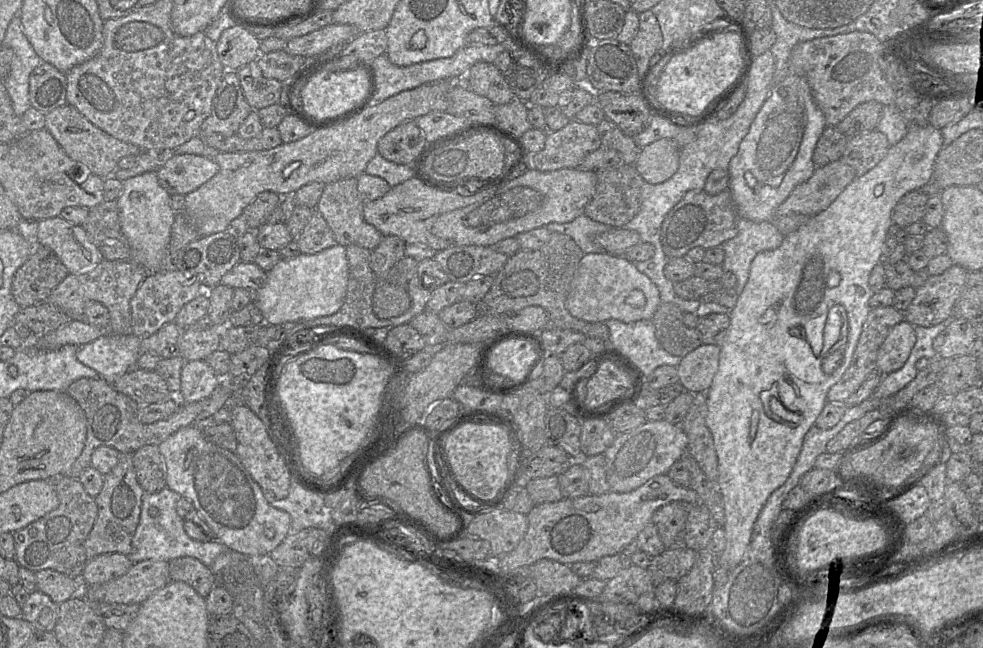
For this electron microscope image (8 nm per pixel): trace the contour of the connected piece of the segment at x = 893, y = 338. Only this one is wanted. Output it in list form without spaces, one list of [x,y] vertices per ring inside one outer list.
[[[907,320],[895,324],[879,347],[876,368],[883,374],[900,369],[915,344],[915,327]]]

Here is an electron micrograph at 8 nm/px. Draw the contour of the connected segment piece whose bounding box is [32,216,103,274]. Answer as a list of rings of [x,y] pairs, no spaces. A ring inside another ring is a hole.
[[[60,216],[37,221],[32,233],[40,245],[55,252],[69,274],[86,273],[103,261],[102,254],[91,241],[82,225],[72,224]]]

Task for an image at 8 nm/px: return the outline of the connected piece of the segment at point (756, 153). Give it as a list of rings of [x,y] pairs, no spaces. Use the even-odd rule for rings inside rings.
[[[788,74],[782,81],[773,84],[748,133],[742,139],[737,154],[729,162],[728,190],[739,217],[755,222],[774,220],[777,207],[787,199],[796,186],[813,175],[816,167],[812,156],[826,126],[825,116],[815,103],[810,86],[804,77]]]

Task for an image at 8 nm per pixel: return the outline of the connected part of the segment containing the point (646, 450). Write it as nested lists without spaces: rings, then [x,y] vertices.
[[[665,419],[646,421],[631,431],[616,434],[612,445],[604,452],[610,491],[630,492],[652,477],[666,474],[687,451],[688,438],[681,425],[671,424]]]

